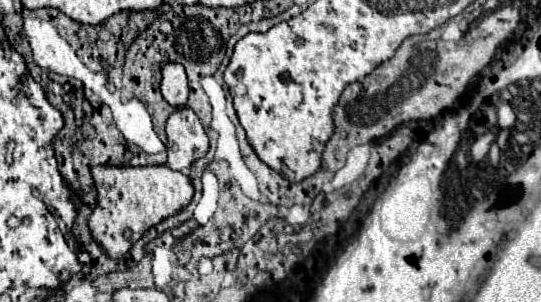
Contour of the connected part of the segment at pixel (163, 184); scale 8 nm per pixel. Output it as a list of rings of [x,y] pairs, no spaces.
[[[140,166],[140,168],[92,168],[92,178],[96,182],[98,206],[92,210],[88,228],[92,238],[102,246],[108,258],[120,260],[148,228],[160,224],[162,220],[178,214],[186,208],[194,196],[192,178],[174,172],[168,166]]]

